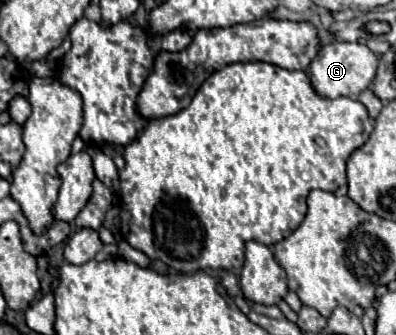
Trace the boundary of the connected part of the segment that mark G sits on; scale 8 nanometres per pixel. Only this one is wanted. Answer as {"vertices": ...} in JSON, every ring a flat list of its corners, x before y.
{"vertices":[[334,41,330,45,322,45,314,61,308,65,306,73,310,77,310,83,314,91,320,97,336,99,336,97,350,97,356,99,364,89,370,87,374,75,378,69,378,57,362,43,342,43]]}

